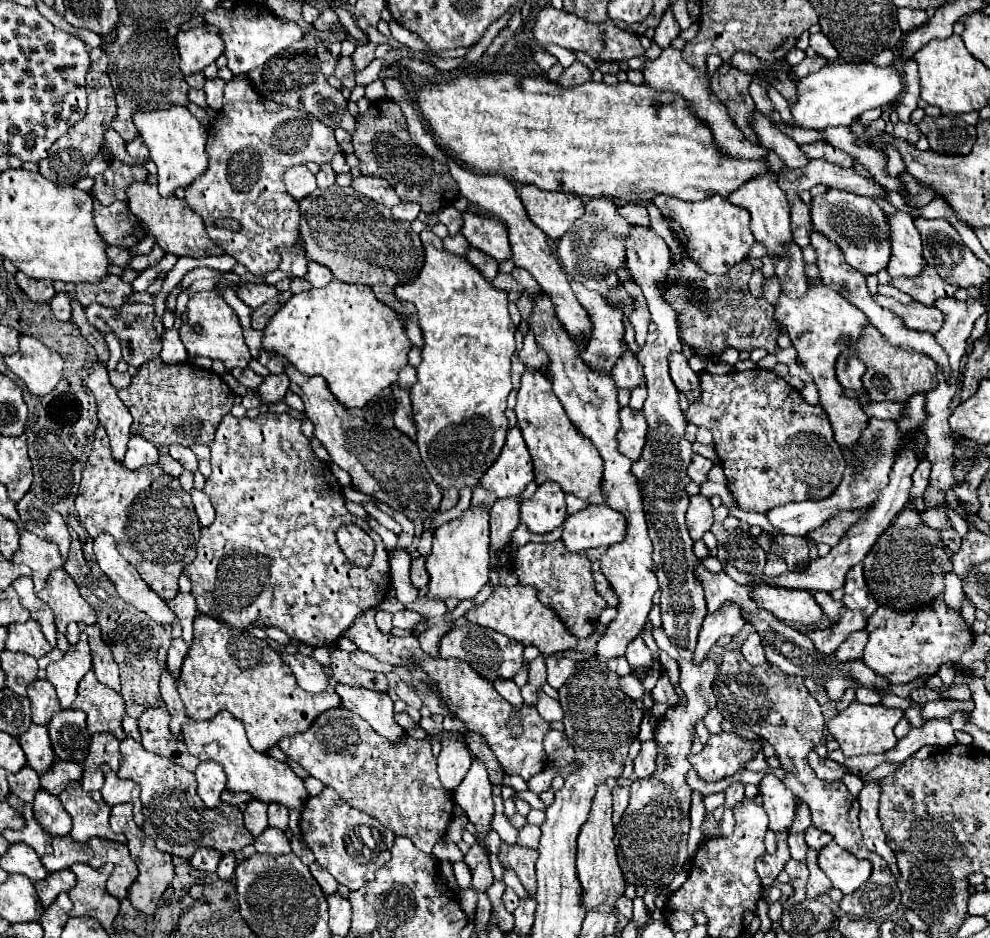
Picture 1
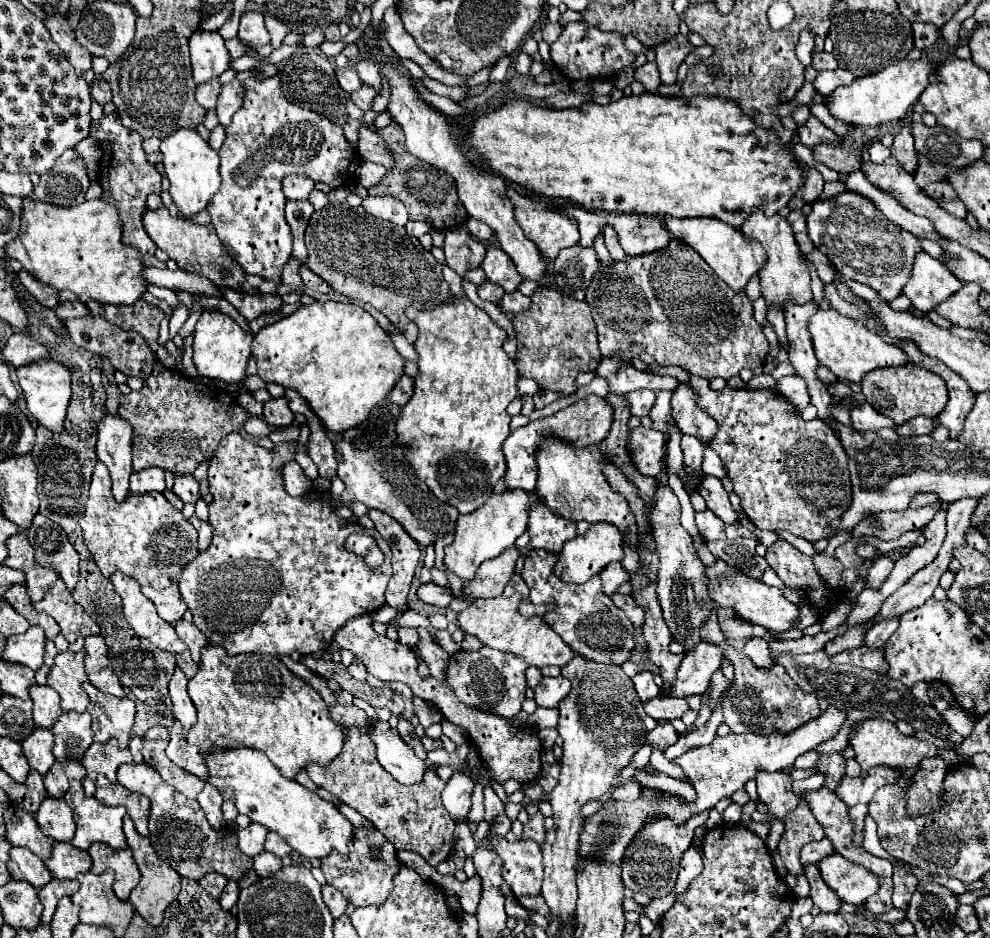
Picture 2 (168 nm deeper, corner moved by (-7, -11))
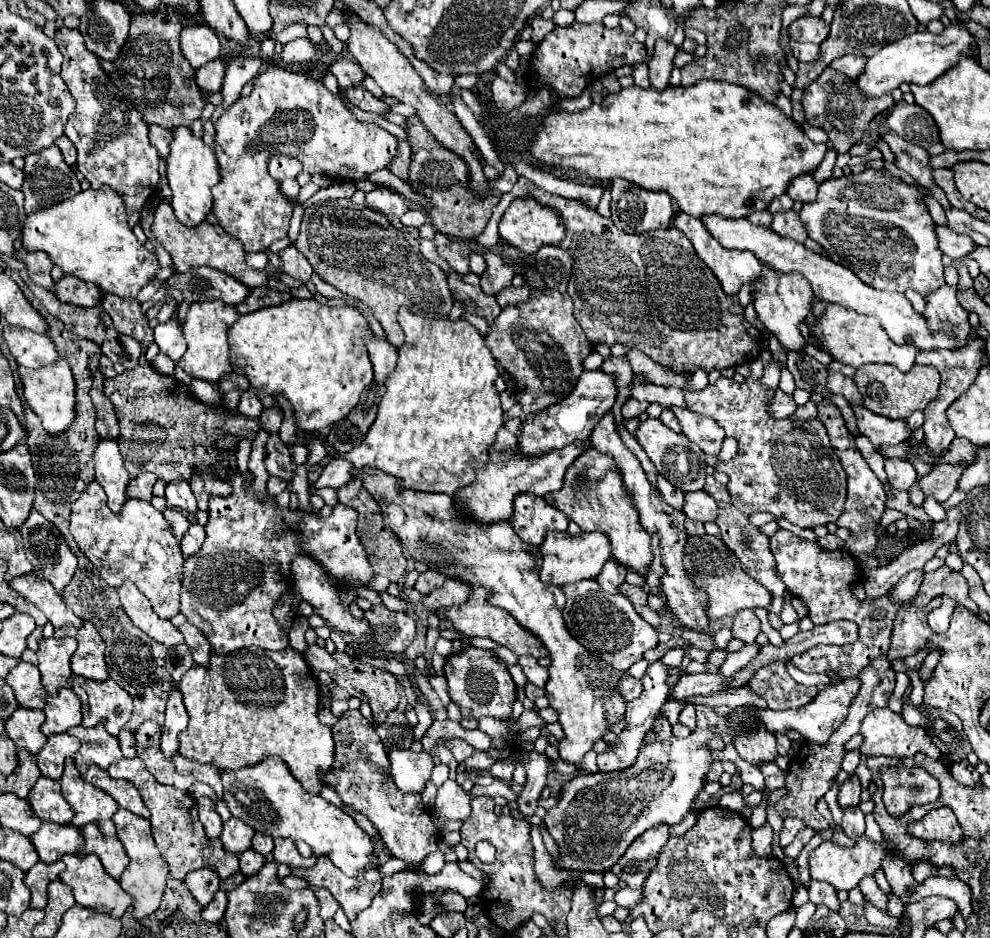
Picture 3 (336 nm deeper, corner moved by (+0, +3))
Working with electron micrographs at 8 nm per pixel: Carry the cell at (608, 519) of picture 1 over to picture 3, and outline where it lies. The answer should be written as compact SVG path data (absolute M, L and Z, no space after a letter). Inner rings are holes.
M549 532L539 550L543 556L539 578L541 582L555 586L573 584L577 580L587 580L587 578L595 580L597 574L601 574L605 562L611 558L609 538L601 532L581 532L579 536L571 536L567 532Z

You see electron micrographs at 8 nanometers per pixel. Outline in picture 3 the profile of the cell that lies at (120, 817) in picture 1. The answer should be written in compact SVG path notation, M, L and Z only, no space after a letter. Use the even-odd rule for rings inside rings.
M117 810L117 814L113 816L113 822L117 826L117 838L121 840L127 856L129 856L129 866L125 868L125 872L121 874L121 888L133 896L133 916L137 920L151 916L157 908L159 902L163 898L163 890L165 890L165 882L169 876L167 870L167 862L163 860L163 856L157 852L155 842L153 842L153 834L151 834L151 824L147 818L135 816L129 810Z

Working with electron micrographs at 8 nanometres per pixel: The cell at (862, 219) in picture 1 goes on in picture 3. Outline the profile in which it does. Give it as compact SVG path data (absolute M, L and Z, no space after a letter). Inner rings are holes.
M867 168L859 174L825 180L819 186L817 200L811 204L803 204L801 220L809 238L819 242L833 262L851 268L871 288L893 292L905 292L911 288L925 298L929 292L945 284L935 222L925 206L925 196L919 192L917 186L905 184L903 180L891 176L889 170Z

